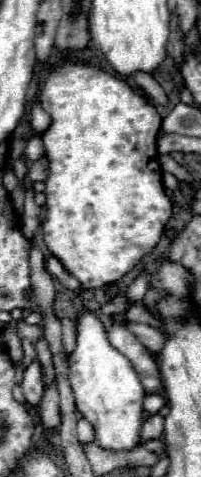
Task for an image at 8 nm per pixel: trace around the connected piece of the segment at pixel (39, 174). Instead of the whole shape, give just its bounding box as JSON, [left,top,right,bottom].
[28,158,48,182]

